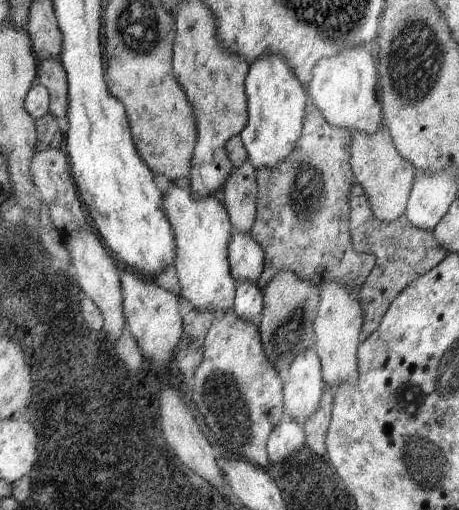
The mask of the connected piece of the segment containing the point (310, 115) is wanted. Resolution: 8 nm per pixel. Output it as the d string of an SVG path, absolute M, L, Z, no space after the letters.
M309 101L305 106L303 128L294 151L280 163L280 167L255 170L258 187L257 212L250 234L264 253L264 269L257 281L260 291L266 289L266 285L278 271L292 271L298 279L310 281L318 291L322 291L324 283L338 281L352 289L354 295L360 293L376 260L372 254L354 251L351 241L351 209L348 198L356 181L351 170L350 143L351 130L330 125L318 106Z

